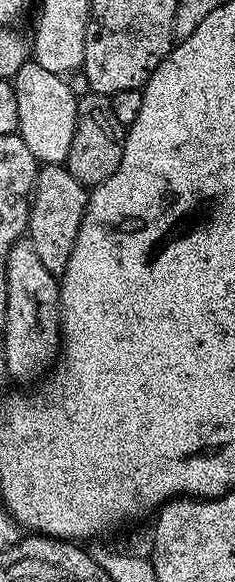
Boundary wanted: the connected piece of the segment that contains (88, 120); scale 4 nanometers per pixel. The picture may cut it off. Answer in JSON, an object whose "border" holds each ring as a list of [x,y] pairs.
{"border":[[[88,90],[86,94],[78,96],[77,125],[73,129],[73,145],[69,145],[69,157],[65,166],[69,173],[73,173],[73,177],[77,177],[82,187],[90,189],[117,173],[123,156],[125,129],[121,121],[117,121],[112,96],[93,90]]]}

